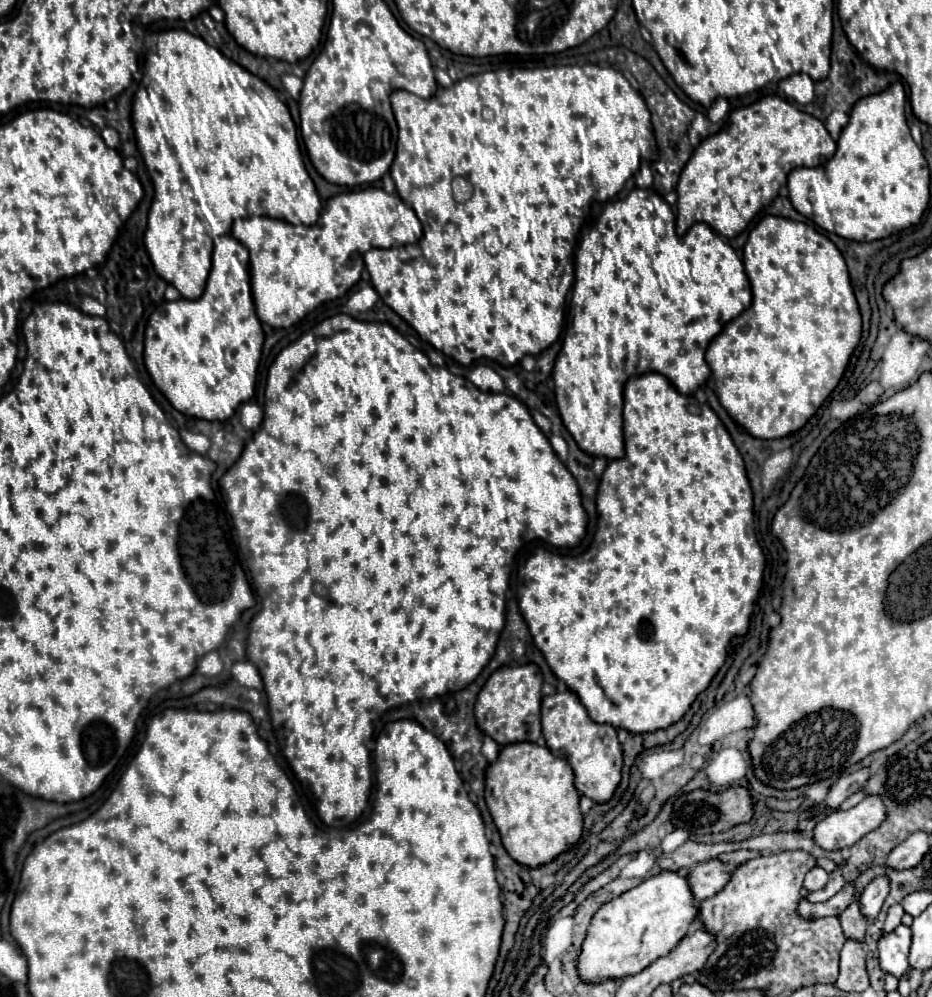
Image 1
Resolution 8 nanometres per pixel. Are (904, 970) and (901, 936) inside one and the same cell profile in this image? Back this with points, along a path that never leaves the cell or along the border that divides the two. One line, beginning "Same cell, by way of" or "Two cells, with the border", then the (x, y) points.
Same cell, by way of (892, 964), (888, 950), (899, 941)

